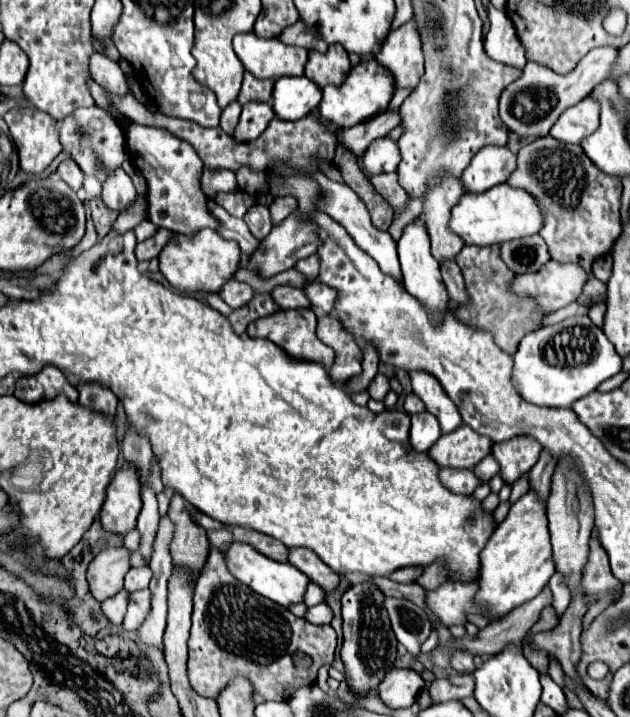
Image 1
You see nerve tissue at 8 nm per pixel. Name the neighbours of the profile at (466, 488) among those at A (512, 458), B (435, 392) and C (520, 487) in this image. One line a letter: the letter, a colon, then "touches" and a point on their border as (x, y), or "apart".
A: apart
B: apart
C: apart

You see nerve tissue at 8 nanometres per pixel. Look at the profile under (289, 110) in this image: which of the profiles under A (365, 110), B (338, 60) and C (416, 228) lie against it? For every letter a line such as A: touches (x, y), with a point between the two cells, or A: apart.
A: touches (321, 97)
B: touches (312, 81)
C: apart

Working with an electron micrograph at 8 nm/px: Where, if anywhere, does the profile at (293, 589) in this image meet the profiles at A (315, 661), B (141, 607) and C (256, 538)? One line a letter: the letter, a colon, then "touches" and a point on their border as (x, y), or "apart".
A: touches (247, 585)
B: apart
C: touches (261, 552)

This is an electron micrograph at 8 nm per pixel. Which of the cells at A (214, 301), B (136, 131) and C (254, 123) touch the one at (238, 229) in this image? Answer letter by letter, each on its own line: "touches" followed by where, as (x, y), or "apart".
A: apart
B: touches (212, 214)
C: apart

